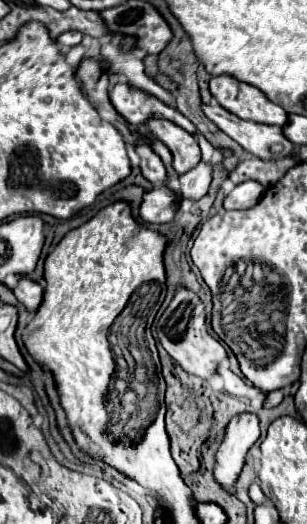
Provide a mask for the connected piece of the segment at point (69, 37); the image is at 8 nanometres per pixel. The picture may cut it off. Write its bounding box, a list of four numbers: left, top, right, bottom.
[56,32,82,47]

